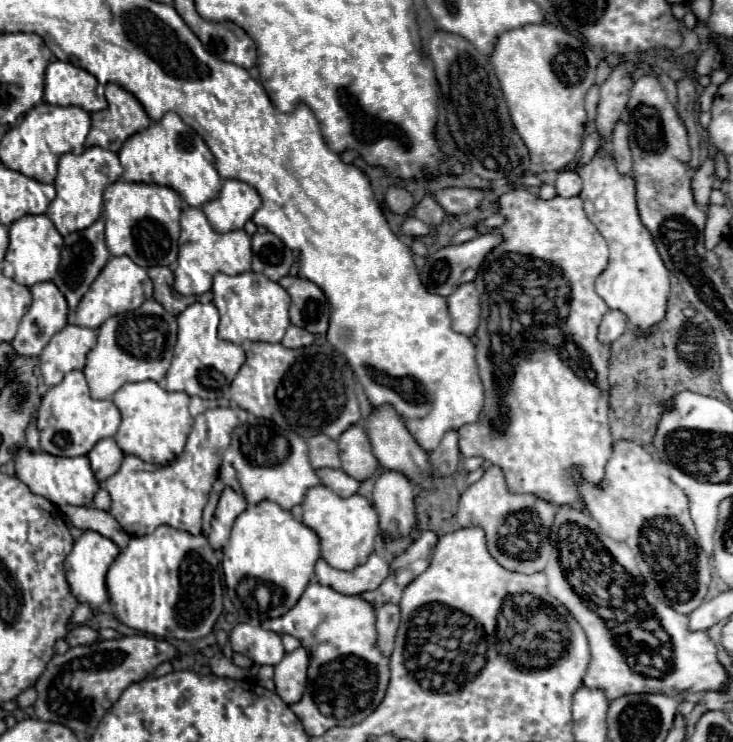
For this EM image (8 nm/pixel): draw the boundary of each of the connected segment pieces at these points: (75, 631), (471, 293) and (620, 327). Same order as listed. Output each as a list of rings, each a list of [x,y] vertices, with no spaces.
[[[75,625],[75,627],[71,627],[69,633],[67,633],[67,637],[65,637],[65,641],[71,647],[75,647],[75,645],[89,645],[89,643],[93,643],[97,639],[99,639],[97,631],[91,629],[91,627],[87,627],[87,625]]]
[[[463,283],[447,297],[453,329],[467,337],[475,335],[479,325],[479,293],[473,283]]]
[[[609,311],[599,325],[599,339],[603,343],[613,343],[625,333],[625,329],[627,329],[627,317],[623,317],[623,313],[619,311]]]

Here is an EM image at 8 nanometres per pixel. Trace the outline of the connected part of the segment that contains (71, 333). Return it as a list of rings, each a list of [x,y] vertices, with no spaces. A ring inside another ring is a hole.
[[[67,325],[55,333],[39,357],[45,385],[53,387],[61,383],[69,371],[83,369],[85,357],[95,347],[95,341],[97,333],[79,325]]]

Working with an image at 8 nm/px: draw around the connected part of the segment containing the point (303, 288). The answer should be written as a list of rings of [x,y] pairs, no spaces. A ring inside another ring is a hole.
[[[281,277],[279,285],[291,295],[293,303],[289,309],[291,323],[297,327],[305,327],[311,333],[325,333],[329,325],[329,301],[325,293],[303,277]]]

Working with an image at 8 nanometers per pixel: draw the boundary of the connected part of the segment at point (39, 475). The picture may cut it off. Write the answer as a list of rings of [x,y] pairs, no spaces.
[[[25,447],[15,457],[15,475],[31,489],[31,493],[41,495],[55,503],[57,507],[89,507],[95,493],[99,491],[99,481],[95,479],[89,459],[83,457],[53,457],[49,453],[29,453]]]

